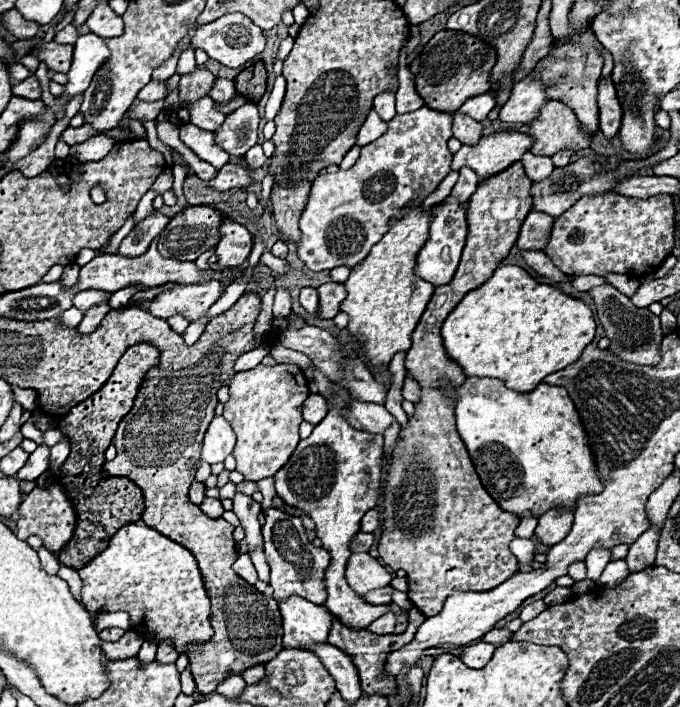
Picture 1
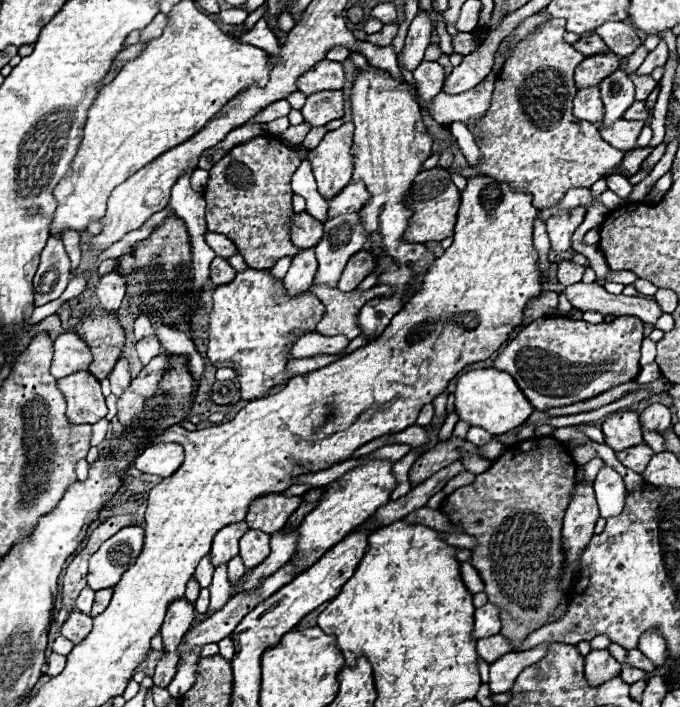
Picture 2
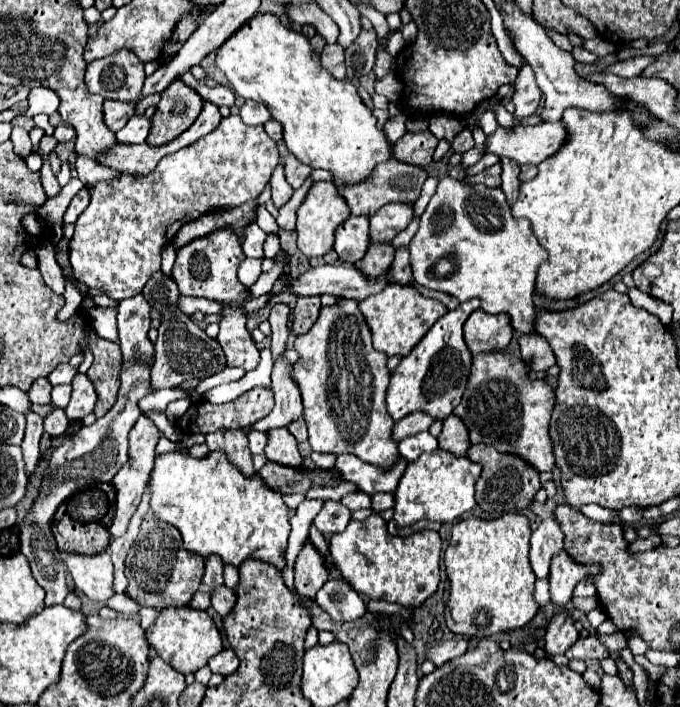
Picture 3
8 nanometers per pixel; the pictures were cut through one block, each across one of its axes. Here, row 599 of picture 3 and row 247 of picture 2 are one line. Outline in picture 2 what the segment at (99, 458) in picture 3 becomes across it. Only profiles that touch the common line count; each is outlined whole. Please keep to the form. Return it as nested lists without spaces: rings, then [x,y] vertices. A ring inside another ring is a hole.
[[[50,236],[46,248],[40,254],[40,266],[34,276],[36,306],[56,300],[66,290],[68,282],[70,282],[70,258],[64,250],[62,240]]]

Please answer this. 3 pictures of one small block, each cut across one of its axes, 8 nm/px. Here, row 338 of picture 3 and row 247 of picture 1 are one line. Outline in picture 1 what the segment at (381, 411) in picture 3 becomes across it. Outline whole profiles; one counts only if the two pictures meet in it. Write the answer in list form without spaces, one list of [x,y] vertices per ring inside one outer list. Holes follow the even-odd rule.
[[[422,106],[408,114],[396,114],[388,122],[388,130],[360,150],[360,158],[350,170],[338,170],[334,174],[320,174],[310,188],[308,202],[300,214],[300,242],[296,252],[304,266],[312,272],[332,270],[338,266],[348,266],[350,270],[362,264],[370,248],[382,240],[388,232],[388,224],[398,216],[404,216],[404,208],[416,204],[414,198],[426,198],[432,194],[438,184],[448,176],[452,154],[448,152],[446,142],[452,138],[452,114],[438,112],[428,106]]]

